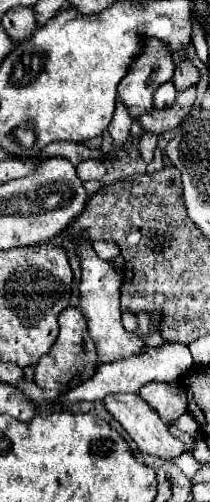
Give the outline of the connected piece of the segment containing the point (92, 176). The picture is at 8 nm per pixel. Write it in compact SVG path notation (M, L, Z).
M93 160L81 162L76 167L77 175L82 181L97 180L99 181L106 173L106 168L103 164Z

